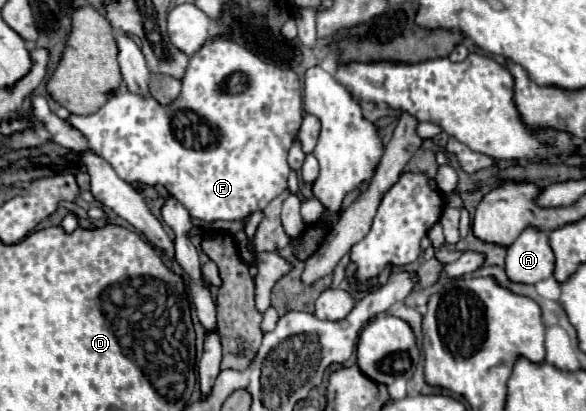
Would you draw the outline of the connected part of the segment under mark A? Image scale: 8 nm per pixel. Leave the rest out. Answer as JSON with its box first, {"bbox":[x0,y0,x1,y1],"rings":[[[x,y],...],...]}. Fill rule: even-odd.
{"bbox":[506,226,554,282],"rings":[[[528,226],[512,246],[508,246],[506,272],[514,282],[540,282],[554,272],[554,252],[548,244],[548,232]]]}

